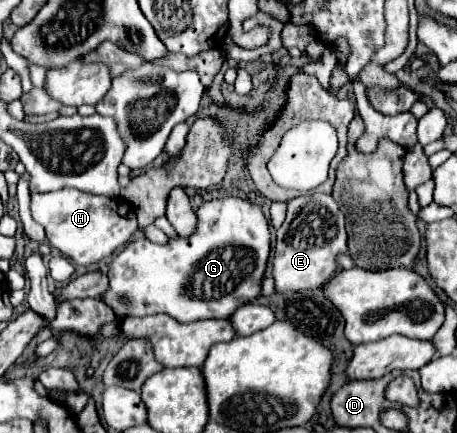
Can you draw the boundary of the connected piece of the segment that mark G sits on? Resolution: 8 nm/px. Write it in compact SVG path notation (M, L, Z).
M234 196L204 202L198 208L198 228L190 238L170 240L166 246L154 244L148 238L138 238L128 242L128 246L110 264L110 288L104 296L106 304L114 310L116 322L102 328L102 336L118 336L118 324L124 316L150 316L150 314L170 314L178 322L194 322L202 318L230 318L232 312L252 302L260 296L262 280L266 272L266 262L270 256L270 230L260 206L250 200L240 200Z

